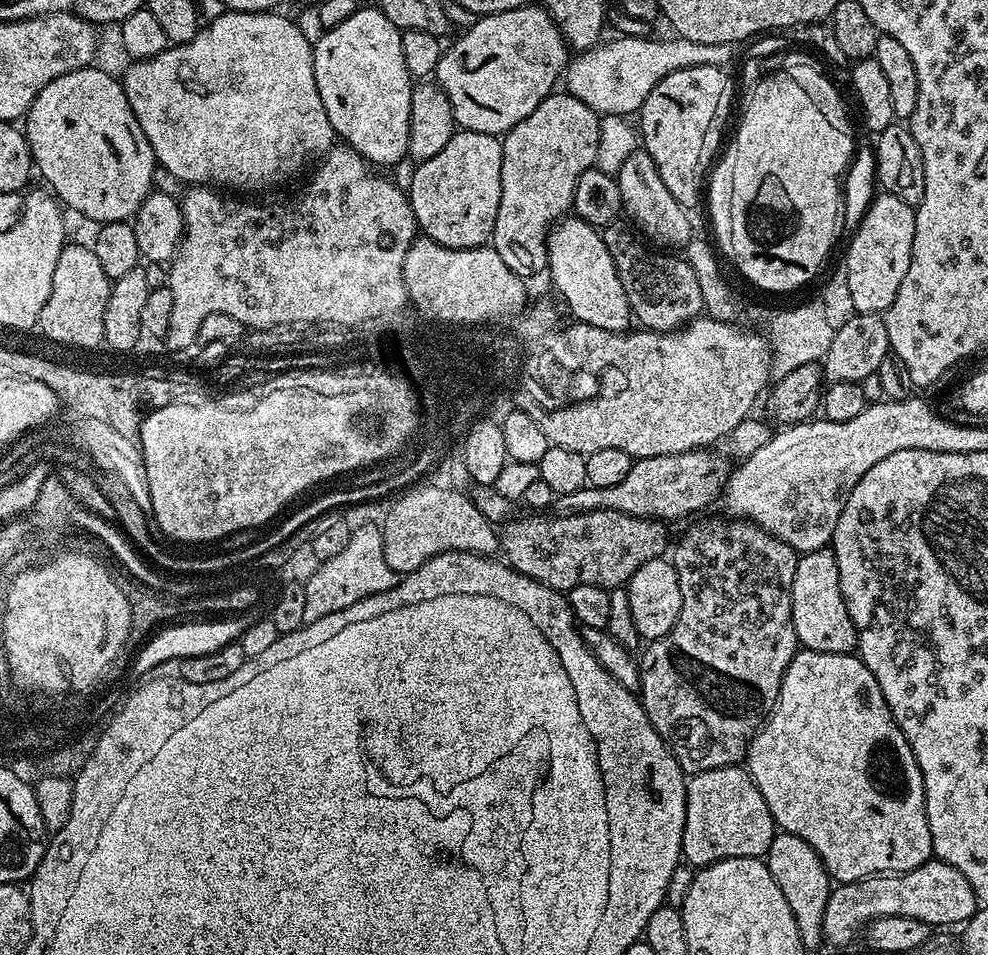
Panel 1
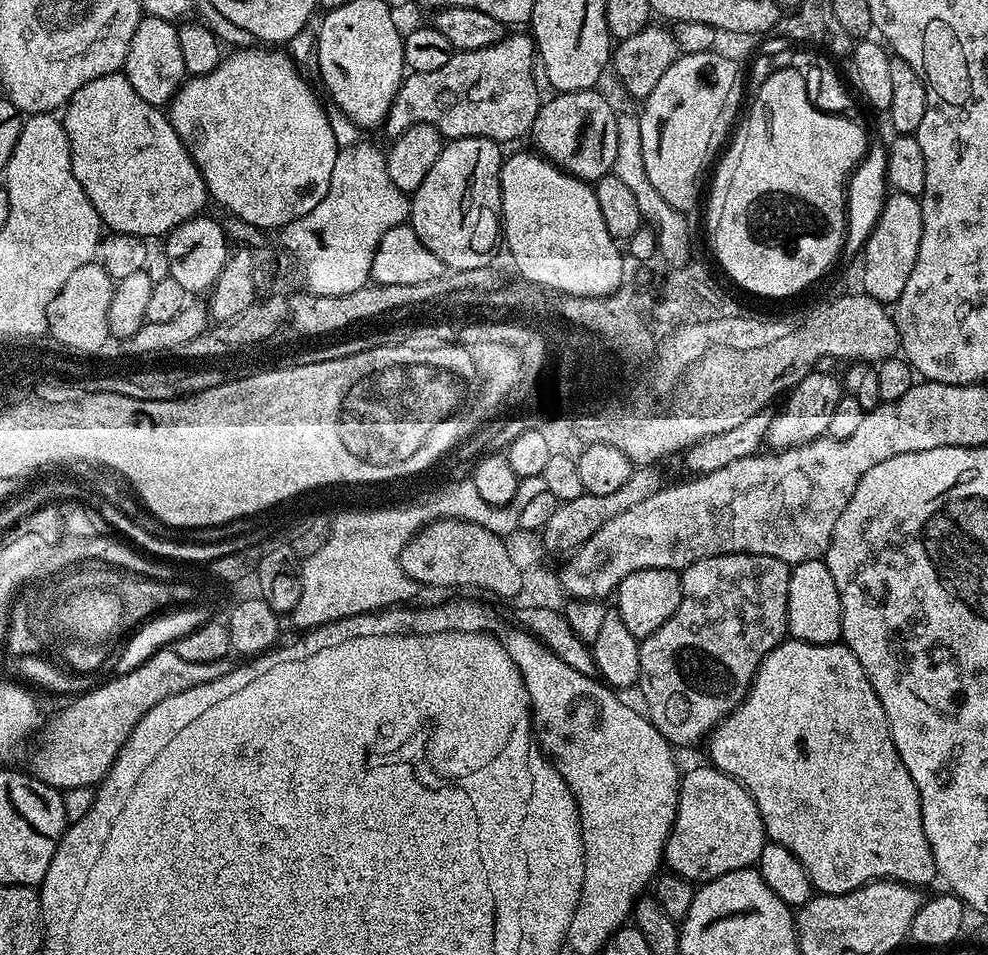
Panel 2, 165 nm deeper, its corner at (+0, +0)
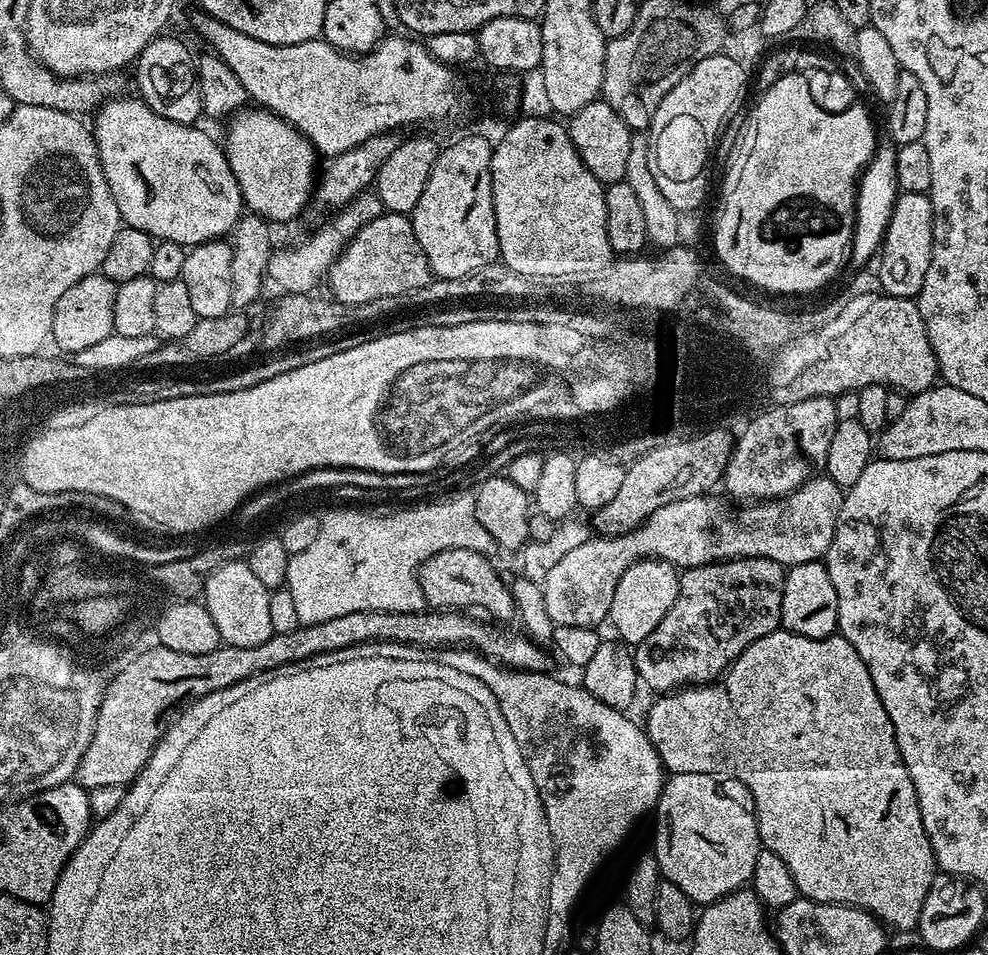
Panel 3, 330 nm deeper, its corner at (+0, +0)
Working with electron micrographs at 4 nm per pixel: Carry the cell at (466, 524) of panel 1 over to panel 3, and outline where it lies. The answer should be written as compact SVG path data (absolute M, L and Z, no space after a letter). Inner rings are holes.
M447 548L430 557L425 564L421 564L418 573L420 589L424 595L425 605L436 610L480 610L485 608L487 615L496 622L508 622L513 619L514 613L508 608L512 601L512 589L502 577L496 573L496 568L487 560L483 551L474 548Z

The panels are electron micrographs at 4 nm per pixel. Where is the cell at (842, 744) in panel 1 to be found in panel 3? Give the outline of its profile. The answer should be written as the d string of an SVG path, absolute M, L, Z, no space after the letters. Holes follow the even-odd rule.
M777 630L746 646L746 650L742 650L742 654L719 680L711 684L685 686L657 695L655 699L648 708L646 731L654 750L660 756L661 764L669 773L706 774L717 778L729 776L737 780L752 795L751 807L760 831L761 845L786 862L794 877L797 893L803 899L812 900L815 904L848 904L851 908L861 908L889 929L897 928L900 932L908 932L911 928L913 931L919 925L922 902L926 902L926 894L938 875L934 850L930 846L926 826L922 826L918 794L914 790L910 770L906 770L906 762L902 762L890 714L886 714L886 706L882 706L882 698L878 698L878 690L874 690L866 662L858 658L858 650L854 650L854 646L850 646L844 636L833 634L821 640L811 640L793 632Z

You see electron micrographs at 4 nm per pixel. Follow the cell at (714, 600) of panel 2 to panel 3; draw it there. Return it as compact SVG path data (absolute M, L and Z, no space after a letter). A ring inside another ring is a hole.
M741 556L734 560L718 560L715 564L703 564L680 572L680 589L670 614L654 626L649 636L635 645L636 674L653 688L653 693L667 694L685 686L711 684L727 672L736 659L758 638L777 631L781 627L782 590L786 575L785 565L761 556Z

